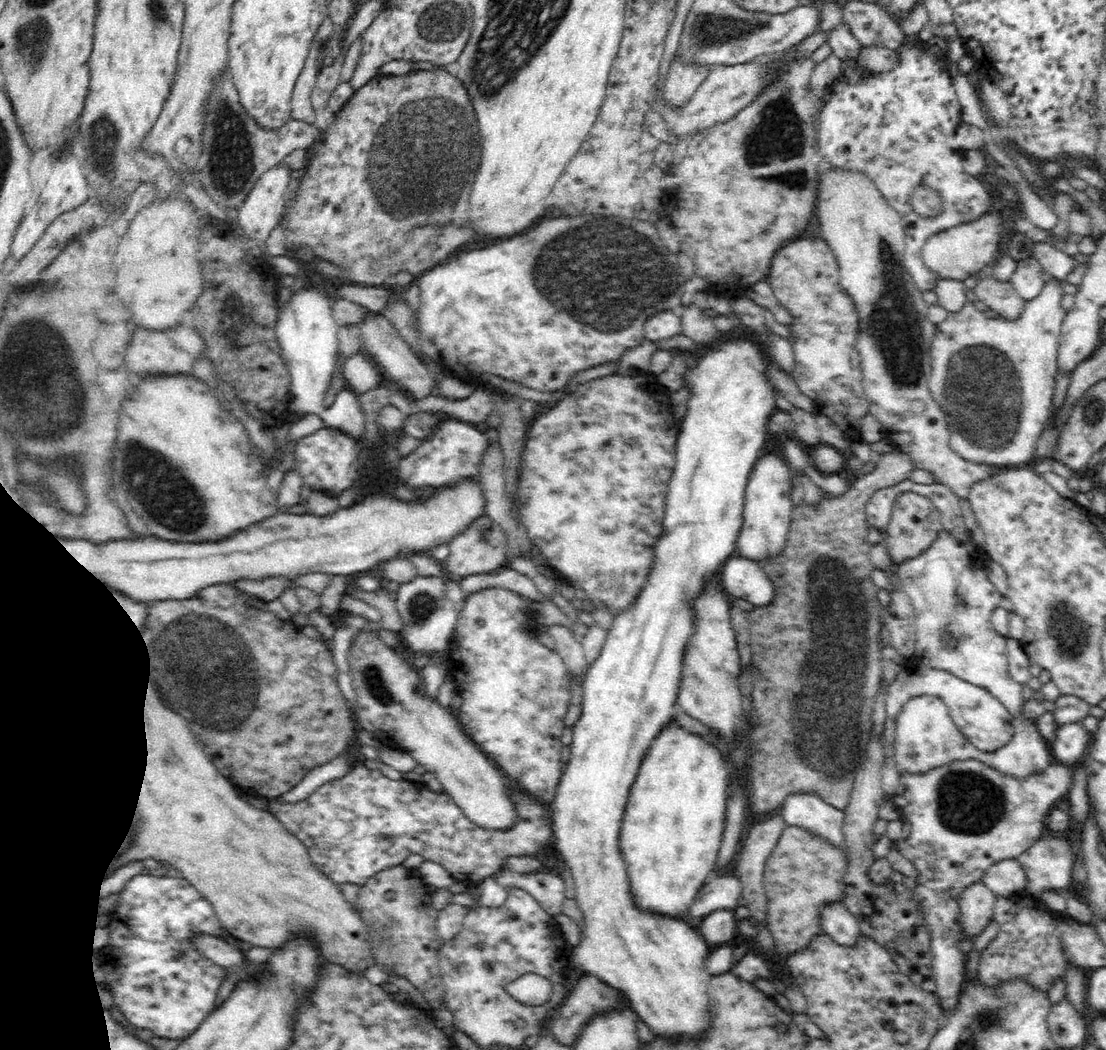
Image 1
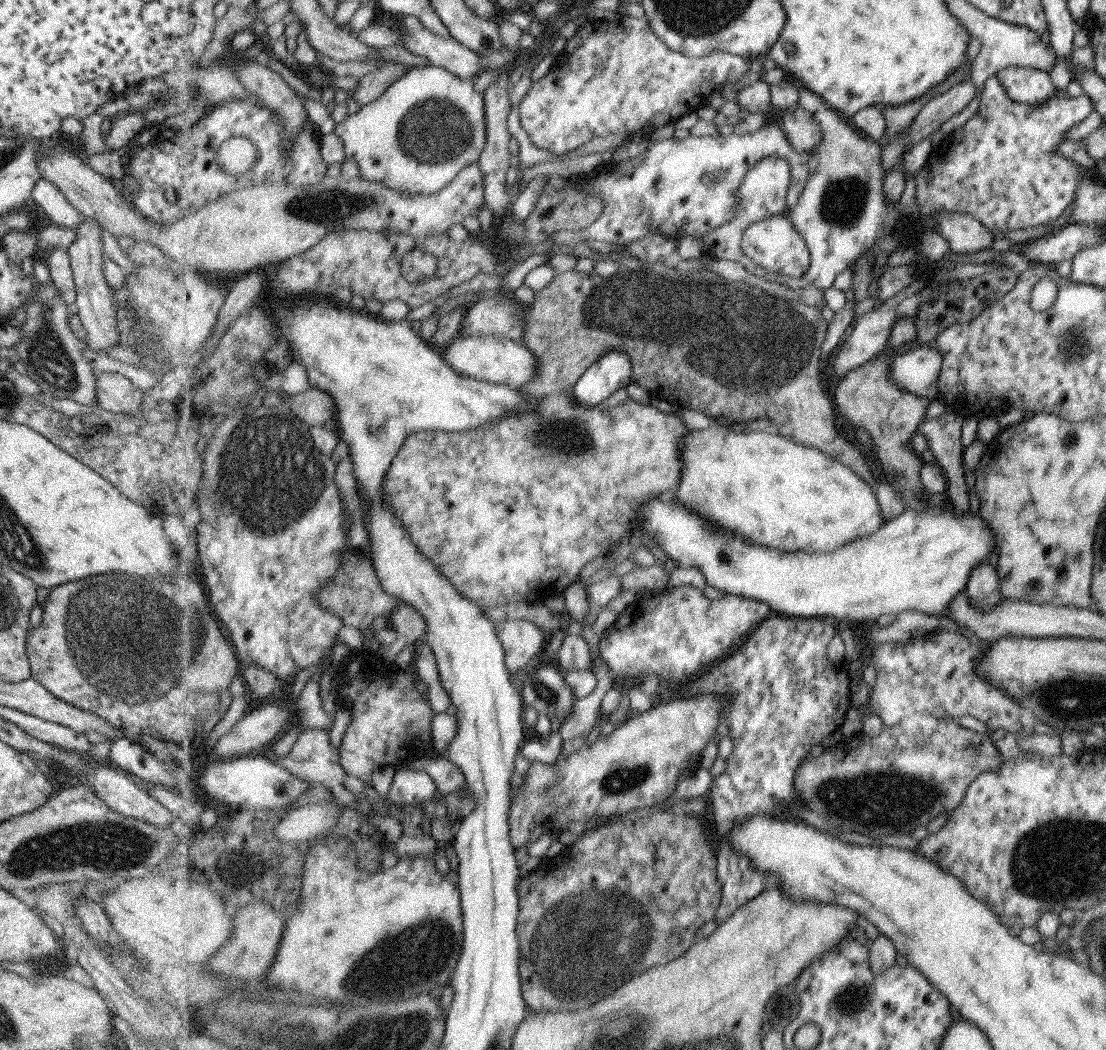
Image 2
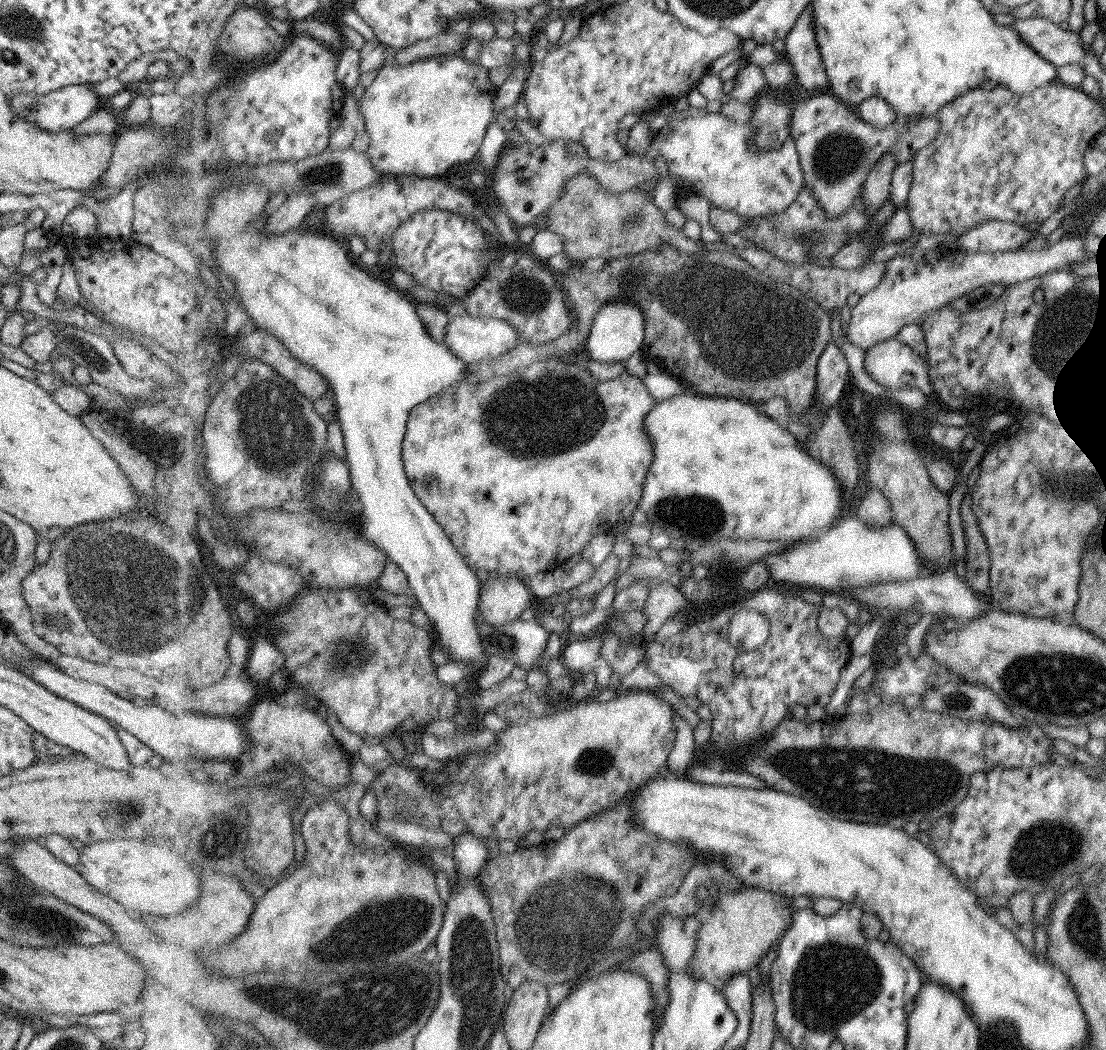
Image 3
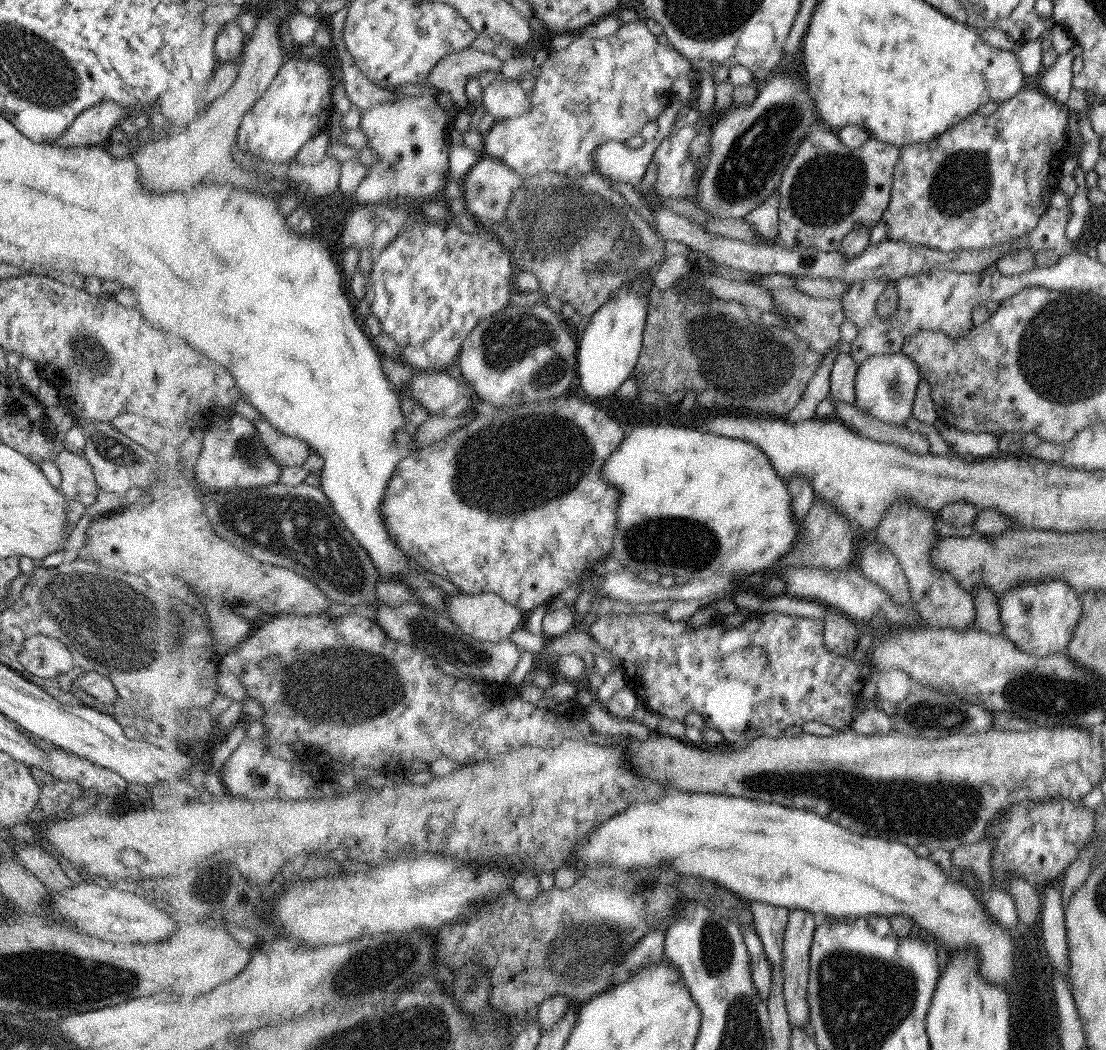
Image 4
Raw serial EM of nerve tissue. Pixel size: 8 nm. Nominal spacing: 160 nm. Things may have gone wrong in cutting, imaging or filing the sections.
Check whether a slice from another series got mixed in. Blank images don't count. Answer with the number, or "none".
none

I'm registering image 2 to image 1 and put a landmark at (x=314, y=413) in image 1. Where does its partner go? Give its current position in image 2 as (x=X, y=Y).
(x=361, y=793)

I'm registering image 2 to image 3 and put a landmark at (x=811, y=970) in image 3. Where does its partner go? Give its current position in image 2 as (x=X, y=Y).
(x=824, y=988)

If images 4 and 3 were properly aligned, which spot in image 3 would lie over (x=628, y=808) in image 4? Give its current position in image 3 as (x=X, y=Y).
(x=610, y=783)

